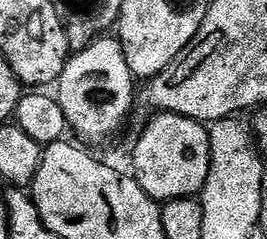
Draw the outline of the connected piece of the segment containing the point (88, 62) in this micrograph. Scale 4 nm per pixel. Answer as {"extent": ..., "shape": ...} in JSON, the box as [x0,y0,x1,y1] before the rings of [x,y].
{"extent":[54,36,135,147],"shape":[[[101,36],[69,57],[59,82],[55,83],[54,97],[66,116],[69,131],[76,133],[81,143],[89,142],[84,144],[92,147],[114,137],[123,128],[132,108],[135,85],[119,37]]]}

